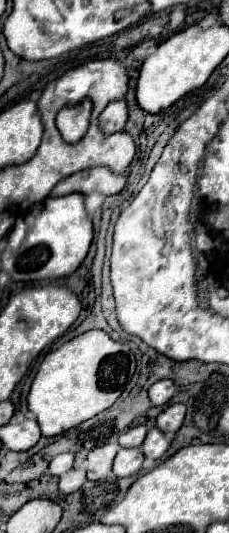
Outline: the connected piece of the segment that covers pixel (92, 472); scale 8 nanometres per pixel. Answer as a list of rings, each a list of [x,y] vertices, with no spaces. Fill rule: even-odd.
[[[108,442],[88,454],[88,480],[102,480],[112,472],[112,460],[118,448],[118,442]]]

